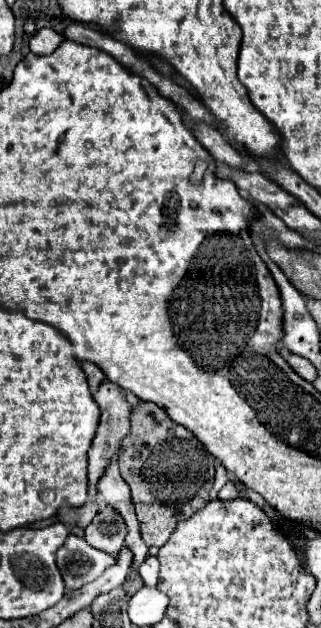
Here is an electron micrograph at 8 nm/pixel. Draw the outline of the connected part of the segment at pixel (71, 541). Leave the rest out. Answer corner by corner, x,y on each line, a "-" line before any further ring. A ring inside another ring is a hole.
70,534
56,552
56,564
68,590
78,590
96,580
104,568
116,562
114,556
92,548
84,538

